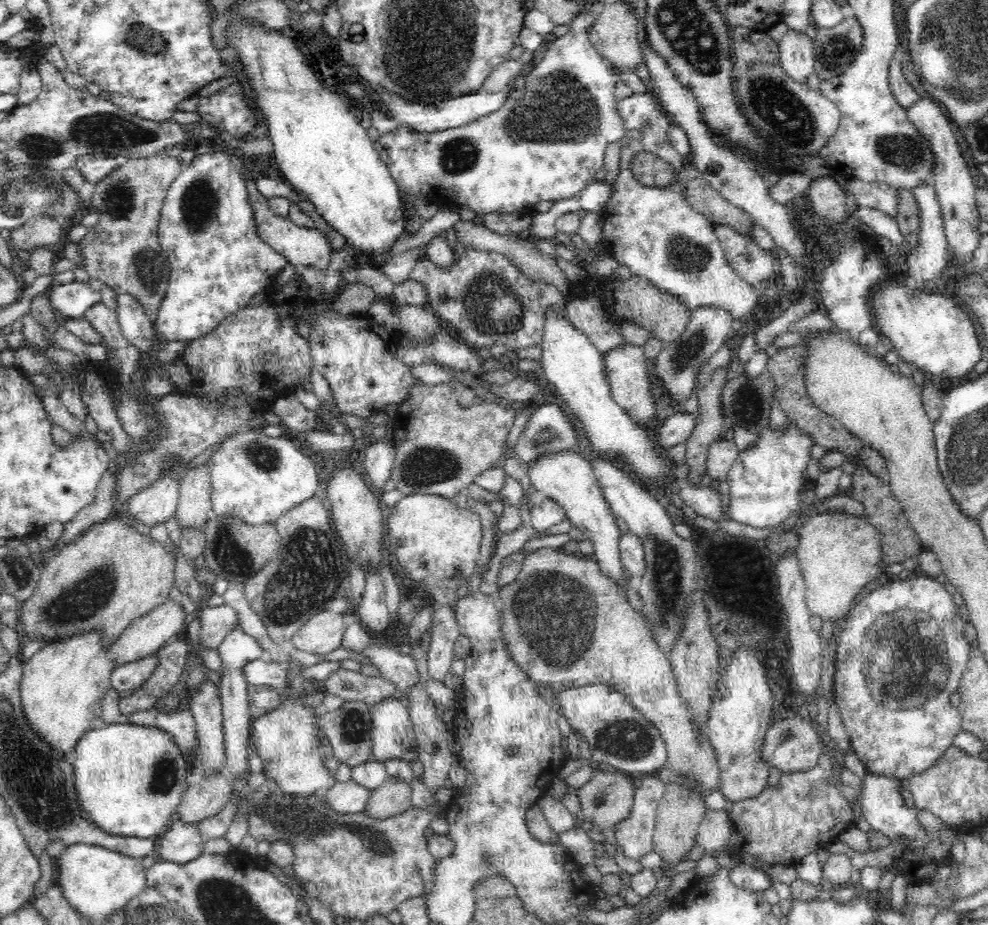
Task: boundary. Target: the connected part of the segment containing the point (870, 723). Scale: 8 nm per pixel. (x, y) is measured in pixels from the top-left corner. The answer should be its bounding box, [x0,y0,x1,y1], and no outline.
[833,570,971,781]

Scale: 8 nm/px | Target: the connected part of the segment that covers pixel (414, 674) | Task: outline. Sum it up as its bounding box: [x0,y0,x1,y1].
[357,646,420,690]

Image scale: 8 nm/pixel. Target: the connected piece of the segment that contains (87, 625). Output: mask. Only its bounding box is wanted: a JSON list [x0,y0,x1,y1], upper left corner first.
[18,518,175,646]

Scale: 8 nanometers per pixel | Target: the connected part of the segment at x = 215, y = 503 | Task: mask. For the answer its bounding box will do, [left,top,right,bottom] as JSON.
[210,430,318,524]

